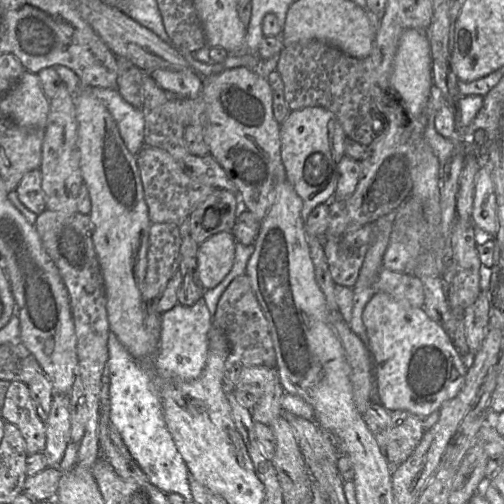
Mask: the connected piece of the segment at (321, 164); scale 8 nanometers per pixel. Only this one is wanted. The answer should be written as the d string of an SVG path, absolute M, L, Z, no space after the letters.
M311 106L290 111L280 124L280 139L280 155L286 171L286 180L302 200L301 217L305 223L316 206L329 203L334 197L337 167L345 155L346 134L331 111Z

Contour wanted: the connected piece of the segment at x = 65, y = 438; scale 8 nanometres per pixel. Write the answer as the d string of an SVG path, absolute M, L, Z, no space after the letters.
M54 392L51 410L46 427L46 447L43 453L48 462L48 468L59 467L70 440L70 393Z

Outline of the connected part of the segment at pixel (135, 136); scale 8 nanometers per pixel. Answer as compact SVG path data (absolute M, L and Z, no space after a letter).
M91 87L90 91L102 101L115 120L127 149L136 155L144 147L145 118L141 108L126 102L116 88Z

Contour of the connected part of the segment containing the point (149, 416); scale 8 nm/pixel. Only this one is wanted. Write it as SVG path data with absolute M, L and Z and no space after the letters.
M236 241L235 259L230 272L214 288L204 292L203 299L194 305L177 303L161 314L161 333L158 349L149 360L134 358L113 332L108 336L108 366L110 372L110 421L120 433L133 459L151 484L165 494L177 493L186 501L193 501L189 470L167 428L156 379L199 378L206 366L209 349L208 333L218 301L234 278L245 274L253 245Z

